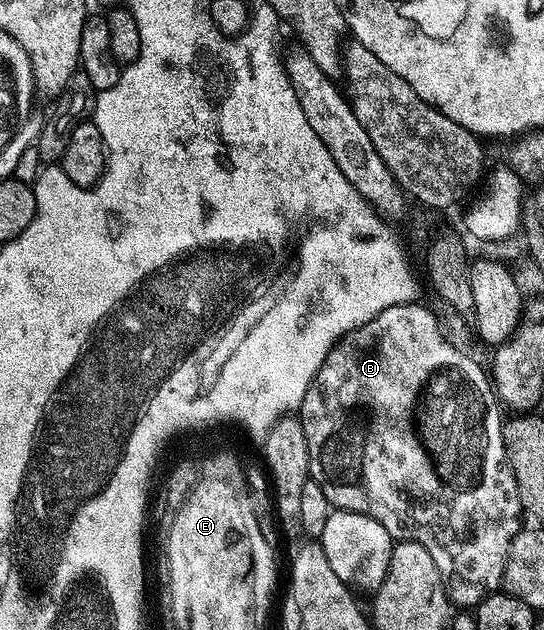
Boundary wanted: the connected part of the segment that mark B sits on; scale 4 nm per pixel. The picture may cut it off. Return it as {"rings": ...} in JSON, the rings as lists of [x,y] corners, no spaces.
{"rings":[[[421,302],[412,304],[396,304],[383,310],[371,322],[359,326],[353,332],[348,332],[334,344],[327,354],[323,366],[315,374],[307,394],[299,409],[299,419],[303,426],[303,434],[307,438],[307,454],[309,455],[309,474],[312,480],[323,486],[323,494],[327,494],[334,509],[346,512],[358,512],[364,516],[375,518],[389,531],[394,541],[410,540],[419,542],[435,558],[435,566],[439,566],[441,581],[445,583],[445,591],[449,594],[450,605],[461,610],[473,610],[489,595],[502,587],[505,576],[505,564],[509,560],[512,540],[515,538],[519,523],[517,515],[522,515],[521,499],[515,482],[515,474],[509,465],[509,459],[503,446],[502,405],[491,383],[490,377],[464,352],[456,348],[445,337],[437,316],[429,308],[424,308]]]}

